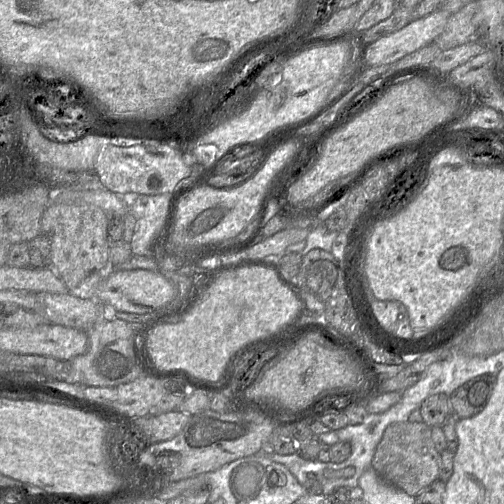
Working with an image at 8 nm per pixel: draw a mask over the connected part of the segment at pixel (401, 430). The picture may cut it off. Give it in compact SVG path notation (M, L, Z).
M397 422L389 425L376 447L371 466L388 483L416 497L439 478L441 453L432 440L431 427L424 422Z

